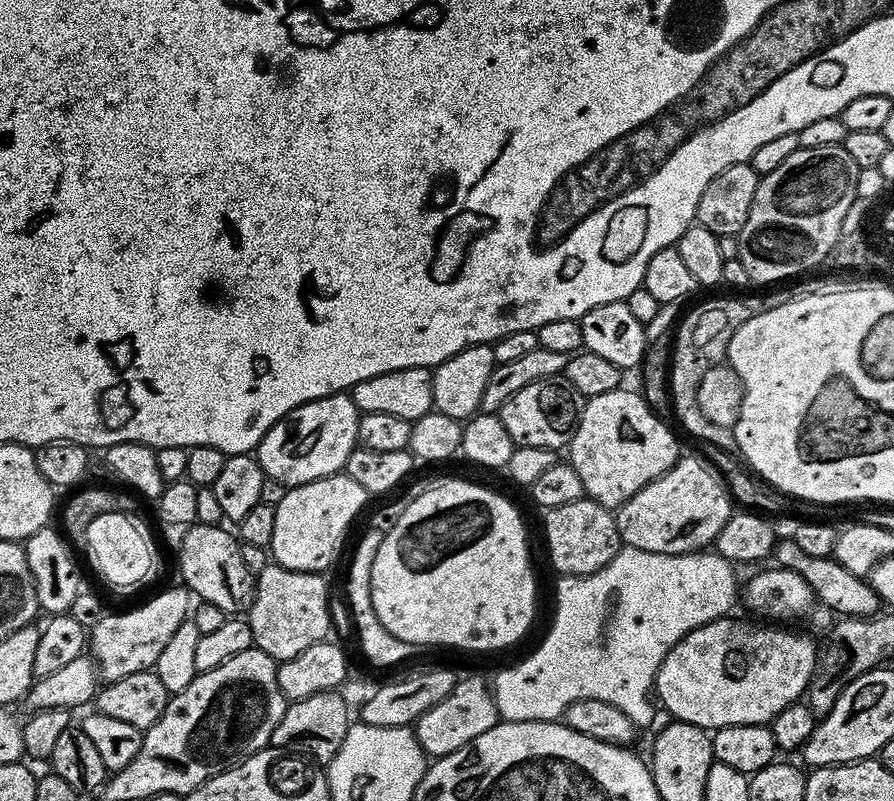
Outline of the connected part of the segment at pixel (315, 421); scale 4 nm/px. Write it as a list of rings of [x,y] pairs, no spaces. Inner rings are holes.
[[[343,392],[306,402],[270,426],[254,450],[256,461],[262,466],[267,479],[282,482],[287,489],[337,475],[350,458],[353,448],[357,447],[361,415],[351,395]]]

